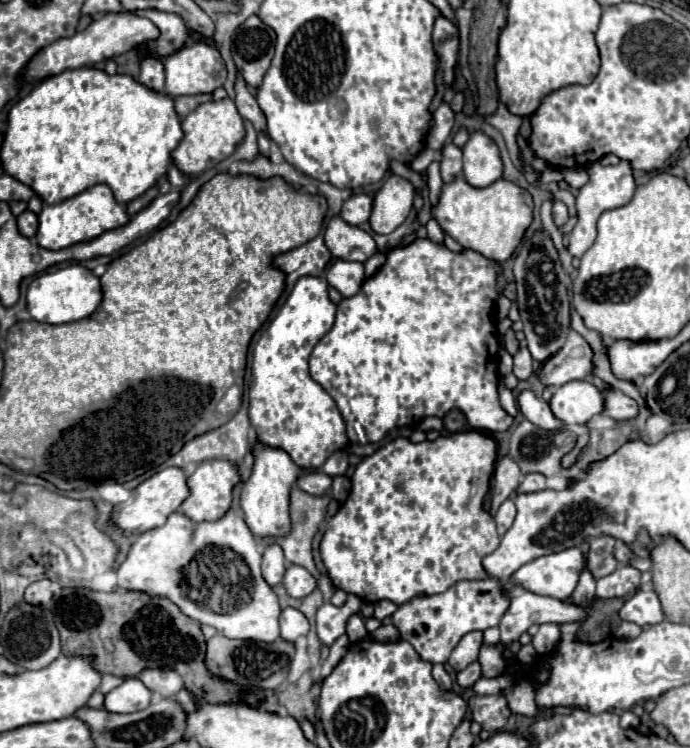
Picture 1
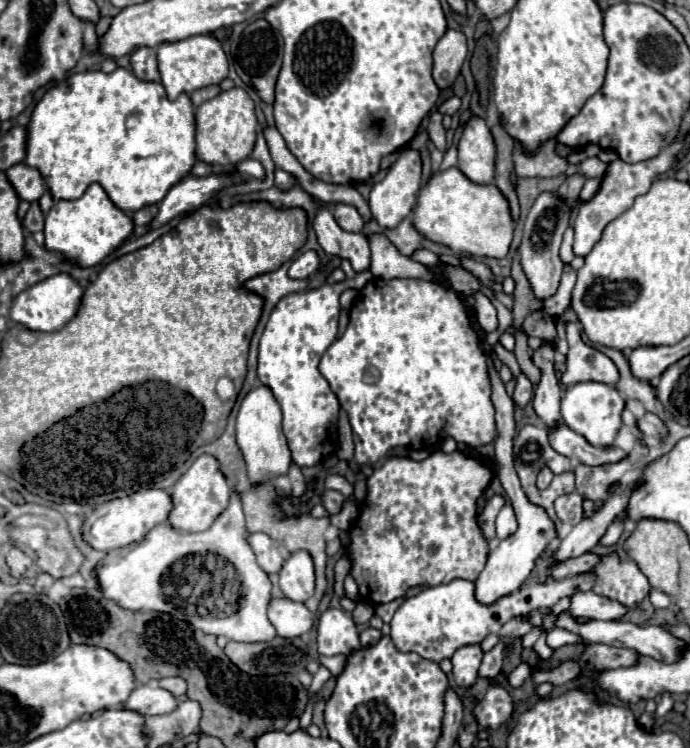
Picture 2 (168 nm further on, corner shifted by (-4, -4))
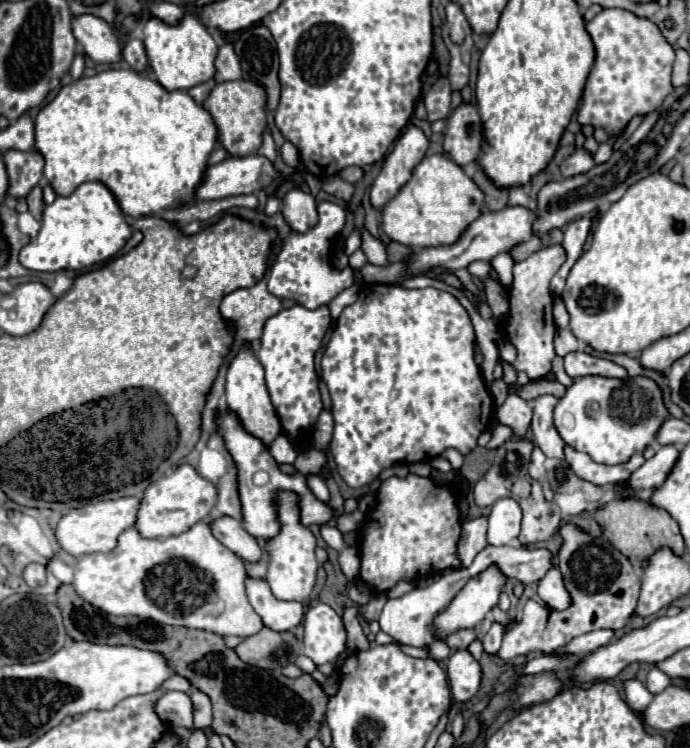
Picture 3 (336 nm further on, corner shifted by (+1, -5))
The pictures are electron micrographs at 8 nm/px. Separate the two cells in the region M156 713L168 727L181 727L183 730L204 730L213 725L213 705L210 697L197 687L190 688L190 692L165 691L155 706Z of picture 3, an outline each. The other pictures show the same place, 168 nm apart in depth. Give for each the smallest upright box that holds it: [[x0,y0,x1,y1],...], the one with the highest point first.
[[188,687,213,730],[155,691,193,730]]

